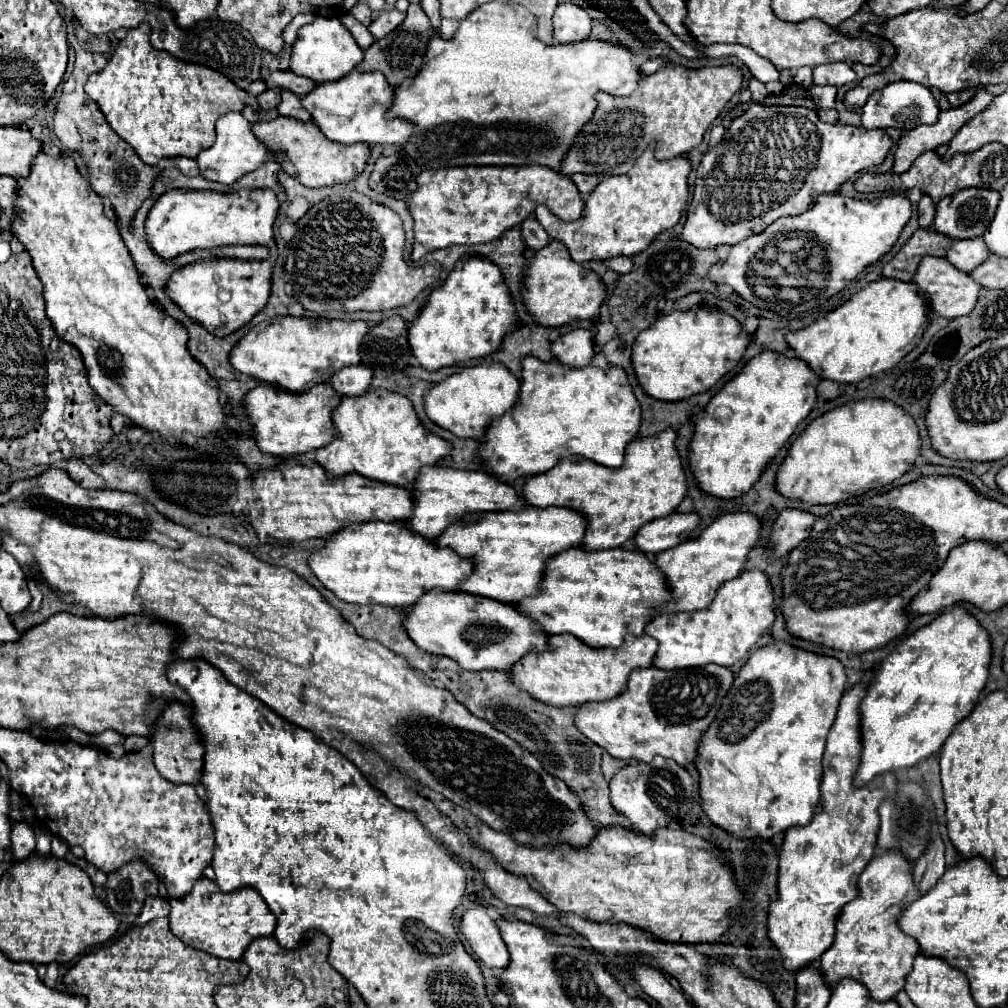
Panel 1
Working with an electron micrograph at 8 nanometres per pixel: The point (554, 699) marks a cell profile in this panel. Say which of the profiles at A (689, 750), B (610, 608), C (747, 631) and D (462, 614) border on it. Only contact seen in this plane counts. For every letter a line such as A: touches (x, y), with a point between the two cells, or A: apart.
A: touches (620, 693)
B: touches (596, 647)
C: touches (658, 645)
D: touches (528, 653)

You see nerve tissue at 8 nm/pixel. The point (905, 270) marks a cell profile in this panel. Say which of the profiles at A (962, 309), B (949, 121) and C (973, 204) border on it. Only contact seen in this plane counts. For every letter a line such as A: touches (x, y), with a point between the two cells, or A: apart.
A: touches (922, 259)
B: apart
C: touches (941, 233)

